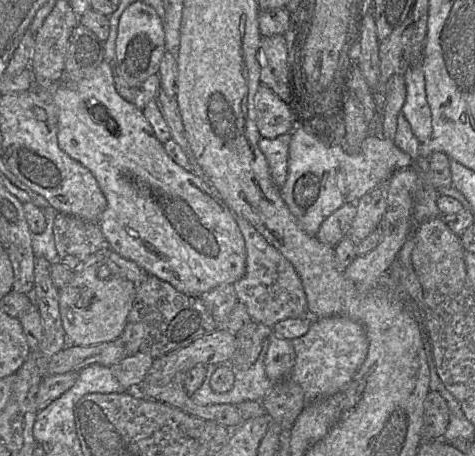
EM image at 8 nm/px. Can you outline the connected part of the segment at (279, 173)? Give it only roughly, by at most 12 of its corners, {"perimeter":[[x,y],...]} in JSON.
{"perimeter":[[292,133],[262,138],[272,181],[281,190],[288,175]]}

